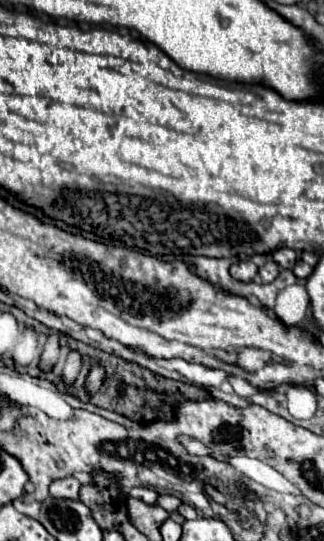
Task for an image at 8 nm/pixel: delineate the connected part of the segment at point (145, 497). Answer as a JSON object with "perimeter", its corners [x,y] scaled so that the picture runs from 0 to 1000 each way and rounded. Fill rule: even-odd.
{"perimeter":[[[404,902],[398,906],[398,917],[410,917],[410,921],[429,921],[429,924],[441,924],[441,928],[454,928],[454,932],[478,932],[478,921],[485,921],[485,909],[478,906],[466,906],[466,902]]]}

